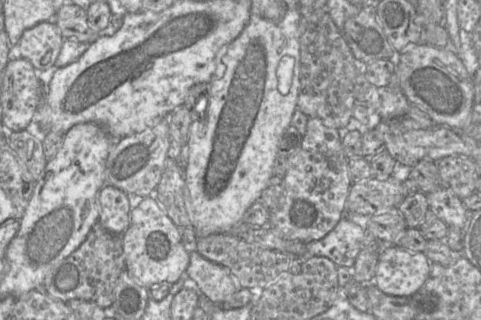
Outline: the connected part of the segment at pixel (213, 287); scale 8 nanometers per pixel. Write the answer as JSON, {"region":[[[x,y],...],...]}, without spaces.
{"region":[[[189,250],[189,264],[185,271],[185,277],[192,282],[188,287],[194,287],[200,295],[204,295],[215,304],[223,303],[240,287],[227,268],[204,258],[197,250]]]}

